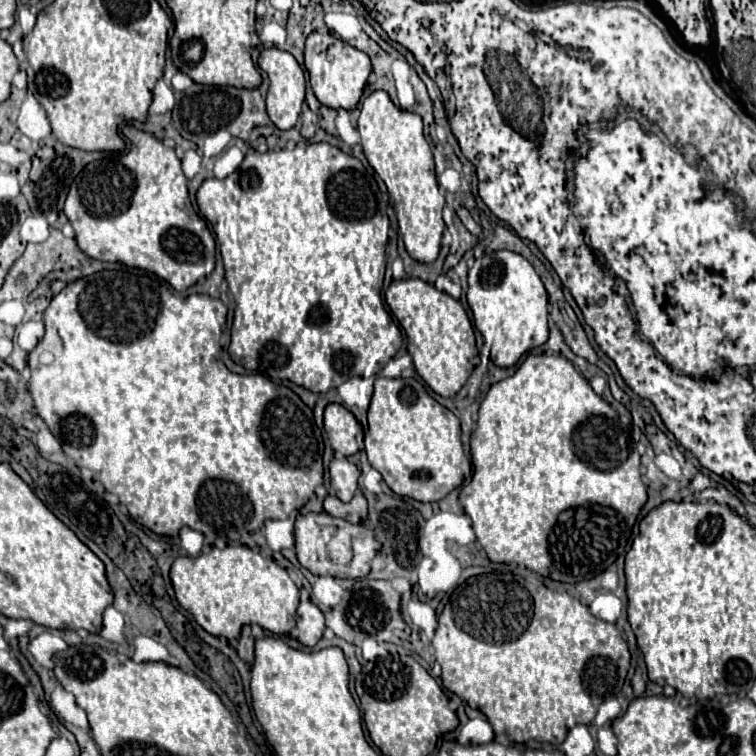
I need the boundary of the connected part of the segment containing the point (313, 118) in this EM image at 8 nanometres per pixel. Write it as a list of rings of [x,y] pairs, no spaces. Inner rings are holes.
[[[304,108],[302,114],[300,114],[300,122],[298,122],[298,130],[304,138],[312,138],[314,132],[318,130],[318,116],[310,110],[310,108]]]

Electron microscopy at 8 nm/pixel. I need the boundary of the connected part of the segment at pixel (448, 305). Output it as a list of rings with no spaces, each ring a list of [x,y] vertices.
[[[420,278],[394,280],[386,294],[390,312],[398,318],[408,338],[408,354],[414,358],[416,372],[440,396],[454,396],[474,369],[472,358],[478,352],[472,322],[458,300]]]

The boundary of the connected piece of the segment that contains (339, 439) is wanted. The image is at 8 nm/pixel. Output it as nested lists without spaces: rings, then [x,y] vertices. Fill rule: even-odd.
[[[328,404],[324,410],[324,428],[330,445],[344,456],[364,449],[364,432],[358,420],[342,404]]]

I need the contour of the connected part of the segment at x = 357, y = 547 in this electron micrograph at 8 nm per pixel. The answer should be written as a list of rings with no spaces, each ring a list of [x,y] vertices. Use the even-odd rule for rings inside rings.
[[[308,512],[308,514],[300,516],[296,520],[294,534],[296,534],[298,562],[316,576],[362,578],[362,576],[366,576],[370,572],[370,564],[372,564],[374,556],[378,554],[378,548],[382,548],[382,544],[378,544],[378,540],[374,540],[374,532],[370,532],[370,528],[366,528],[364,524],[350,524],[350,522],[342,520],[342,518],[334,518],[334,516],[326,514],[326,512]]]

